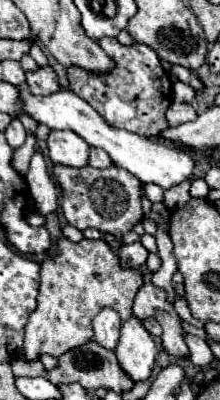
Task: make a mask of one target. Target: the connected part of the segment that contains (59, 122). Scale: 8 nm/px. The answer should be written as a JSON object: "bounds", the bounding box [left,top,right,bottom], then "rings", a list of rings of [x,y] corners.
{"bounds":[17,83,195,189],"rings":[[[23,83],[23,85],[17,85],[17,91],[19,91],[21,109],[23,109],[25,115],[35,119],[39,125],[47,125],[49,129],[75,131],[91,147],[105,149],[109,153],[111,161],[117,167],[127,169],[141,183],[155,183],[155,185],[159,185],[163,189],[171,189],[173,185],[177,185],[181,181],[187,181],[193,175],[195,165],[193,165],[193,159],[185,151],[181,151],[181,149],[177,149],[173,145],[165,145],[165,143],[153,141],[153,139],[145,139],[141,135],[135,135],[135,133],[129,133],[129,131],[115,129],[115,127],[107,125],[103,121],[103,117],[85,99],[81,99],[79,95],[75,95],[69,89],[61,89],[61,91],[53,93],[53,95],[47,95],[47,97],[37,97]]]}

